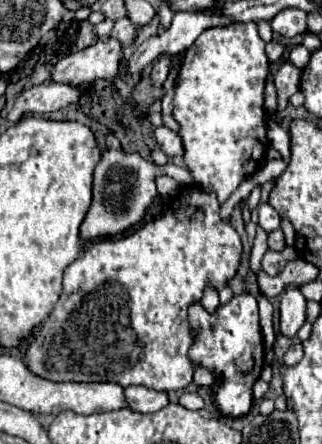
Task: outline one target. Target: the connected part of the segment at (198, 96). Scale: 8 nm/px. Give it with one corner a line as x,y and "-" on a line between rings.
254,22
232,24
228,28
208,28
186,50
180,68
174,94
174,118
180,124
184,162
192,172
196,184
212,186
220,204
230,198
230,194
240,186
244,178
262,166
262,160
266,160
264,156
270,146
264,120
264,82
268,76
268,58
264,46
266,42
260,38
258,26

